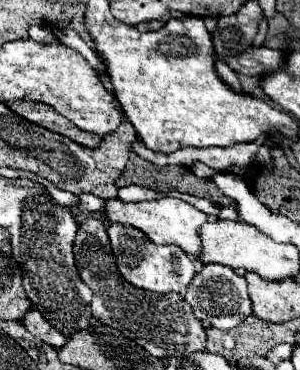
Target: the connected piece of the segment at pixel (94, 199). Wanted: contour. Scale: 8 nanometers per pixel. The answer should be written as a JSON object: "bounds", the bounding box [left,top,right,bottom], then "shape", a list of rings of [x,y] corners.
{"bounds":[79,194,105,210],"shape":[[[79,194],[79,200],[81,200],[79,204],[81,210],[101,210],[105,206],[105,200],[93,194]]]}

